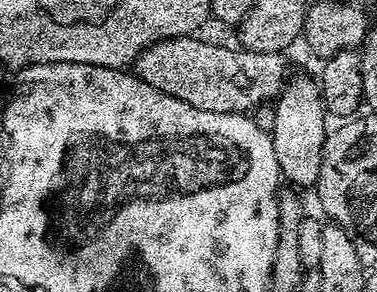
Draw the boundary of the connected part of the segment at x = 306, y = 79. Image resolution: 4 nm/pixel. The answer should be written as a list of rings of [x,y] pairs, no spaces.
[[[297,75],[288,80],[272,104],[275,111],[275,127],[272,132],[275,145],[275,161],[279,161],[282,180],[297,187],[312,188],[319,177],[321,154],[325,144],[327,112],[321,96],[318,80],[309,75]]]

